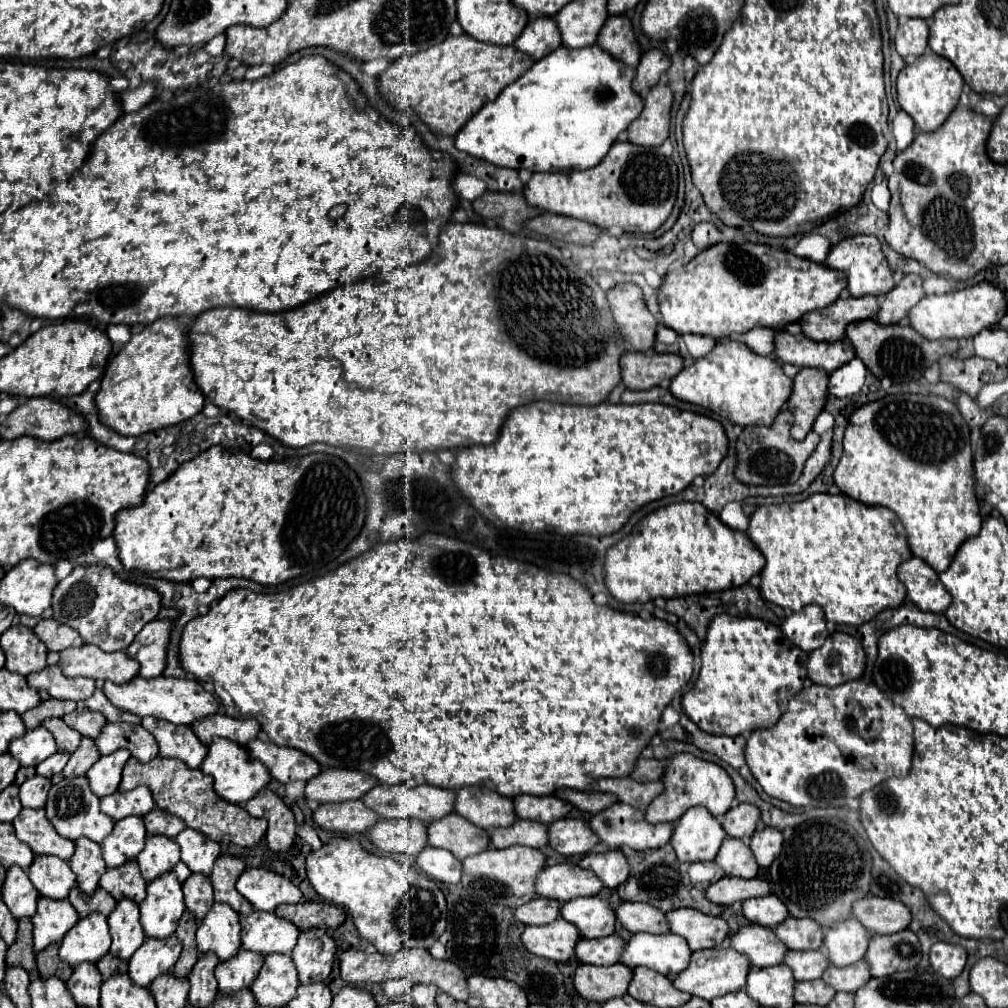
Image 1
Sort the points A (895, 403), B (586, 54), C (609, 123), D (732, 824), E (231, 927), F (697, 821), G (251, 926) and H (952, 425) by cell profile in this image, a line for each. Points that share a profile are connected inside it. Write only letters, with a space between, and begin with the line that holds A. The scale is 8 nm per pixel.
A H
B C
D
E
F
G

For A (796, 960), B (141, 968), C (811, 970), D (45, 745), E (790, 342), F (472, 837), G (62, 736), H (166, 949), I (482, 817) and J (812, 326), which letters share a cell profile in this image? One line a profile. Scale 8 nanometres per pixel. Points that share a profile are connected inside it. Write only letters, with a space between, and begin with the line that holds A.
A C
B H
D
E
F
G
I
J

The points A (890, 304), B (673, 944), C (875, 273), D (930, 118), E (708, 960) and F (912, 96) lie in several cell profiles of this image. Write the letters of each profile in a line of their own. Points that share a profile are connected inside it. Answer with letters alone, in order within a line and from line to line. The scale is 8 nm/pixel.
A
B
C
D F
E

